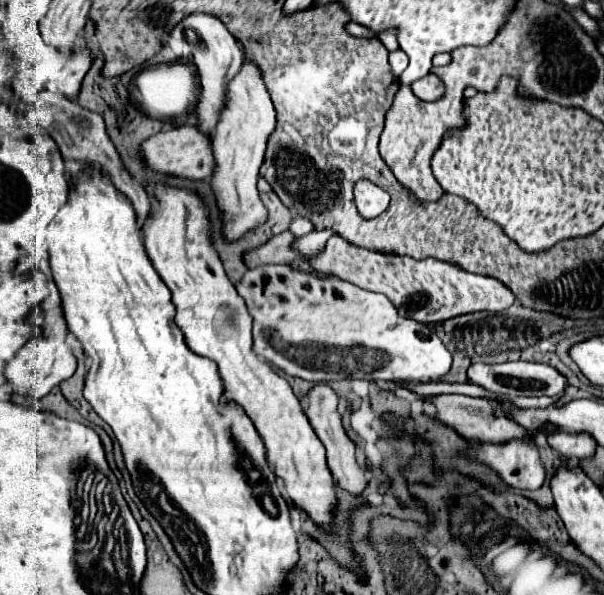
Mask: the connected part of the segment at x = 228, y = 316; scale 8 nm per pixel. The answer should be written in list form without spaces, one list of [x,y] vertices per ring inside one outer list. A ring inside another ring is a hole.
[[[154,185],[152,195],[158,203],[158,209],[152,211],[150,219],[142,227],[144,229],[144,247],[146,247],[146,253],[156,269],[156,273],[162,277],[162,281],[172,291],[172,299],[176,305],[174,321],[176,321],[178,329],[182,331],[188,349],[198,353],[200,357],[212,359],[218,365],[218,373],[220,373],[222,387],[224,387],[224,397],[220,397],[220,401],[224,405],[226,403],[240,405],[246,411],[246,415],[252,419],[254,427],[258,429],[258,433],[264,439],[264,445],[268,449],[268,461],[272,463],[276,477],[282,479],[284,489],[286,489],[288,497],[292,499],[292,503],[298,509],[306,511],[306,515],[314,521],[314,525],[320,531],[332,531],[334,509],[338,505],[338,497],[336,497],[334,477],[326,465],[326,449],[324,449],[324,445],[320,445],[320,439],[316,437],[312,425],[308,425],[308,417],[304,415],[302,405],[300,405],[298,397],[294,395],[292,387],[288,385],[288,381],[284,377],[276,375],[270,369],[270,365],[266,361],[262,361],[252,351],[252,331],[250,331],[252,317],[246,309],[244,299],[238,295],[238,291],[234,289],[234,285],[226,277],[226,273],[222,269],[222,261],[210,243],[210,235],[208,235],[210,221],[204,213],[202,199],[192,191],[162,187],[162,185]]]

